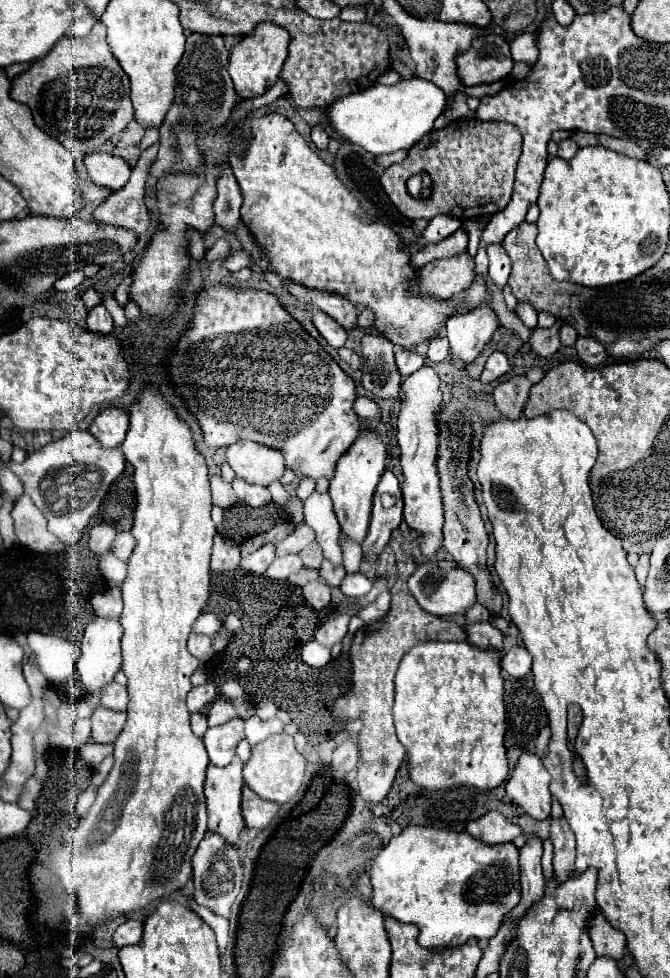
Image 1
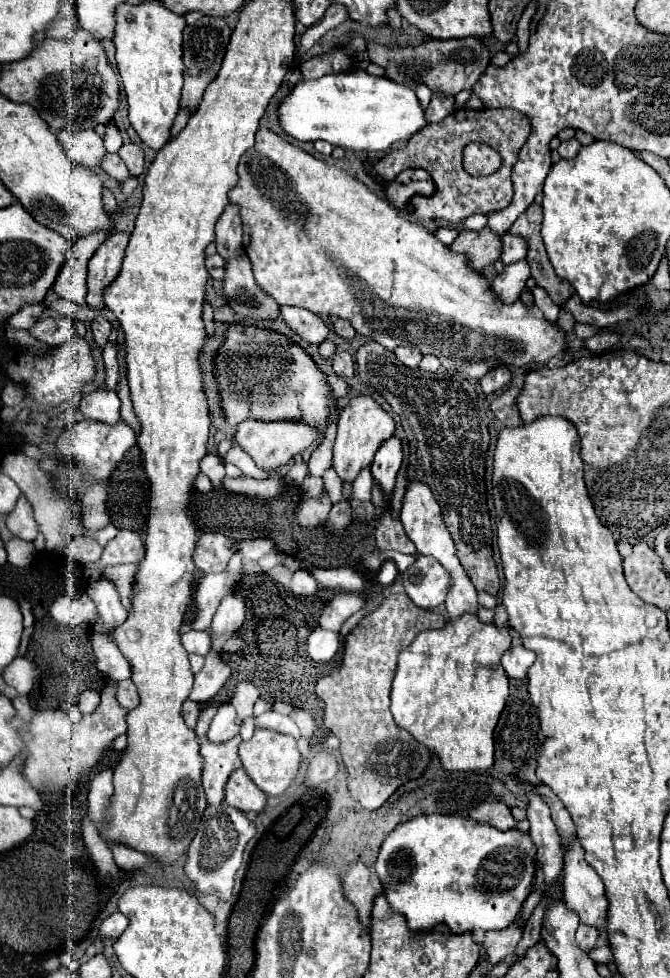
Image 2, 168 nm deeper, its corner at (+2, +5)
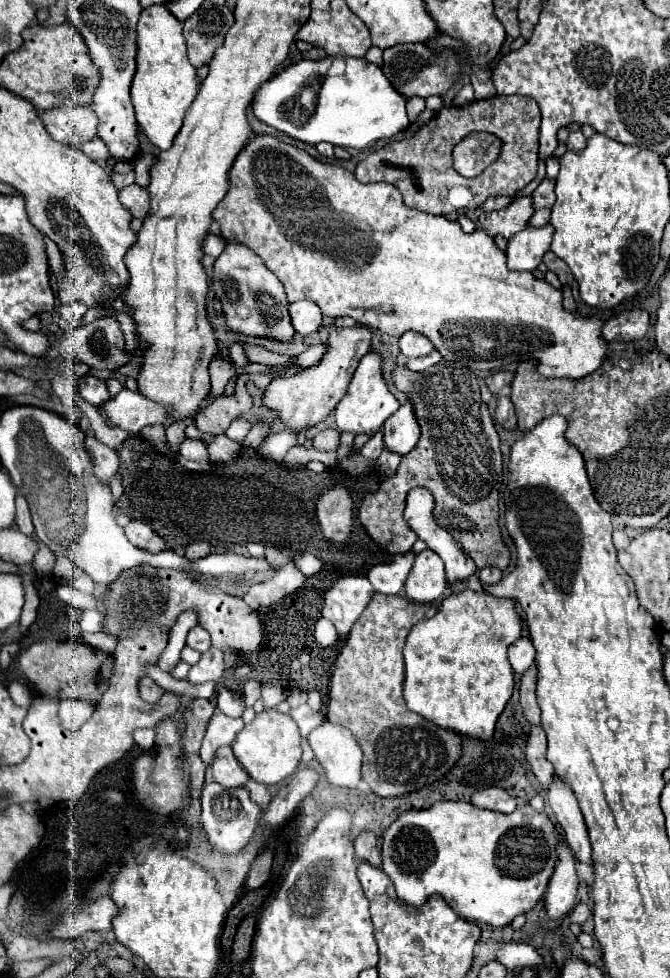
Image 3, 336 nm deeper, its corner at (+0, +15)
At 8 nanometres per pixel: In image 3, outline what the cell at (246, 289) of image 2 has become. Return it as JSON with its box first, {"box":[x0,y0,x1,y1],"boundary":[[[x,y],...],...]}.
{"box":[213,242,295,340],"boundary":[[[227,242],[213,268],[213,290],[223,306],[225,322],[229,328],[243,334],[277,340],[291,340],[295,334],[289,318],[289,302],[281,282],[265,268],[263,260],[251,248],[245,248],[245,244]]]}

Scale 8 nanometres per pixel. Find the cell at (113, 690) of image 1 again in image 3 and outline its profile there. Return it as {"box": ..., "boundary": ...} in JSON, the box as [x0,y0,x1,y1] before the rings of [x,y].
{"box":[139,678,163,702],"boundary":[[[141,678],[139,680],[139,696],[147,702],[159,702],[159,698],[163,696],[163,688],[159,688],[151,678]]]}

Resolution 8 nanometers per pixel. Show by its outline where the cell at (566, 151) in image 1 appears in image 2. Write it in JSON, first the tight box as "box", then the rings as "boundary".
{"box":[559,138,581,158],"boundary":[[[575,138],[573,140],[563,140],[561,146],[559,146],[559,154],[561,154],[561,158],[575,158],[579,148],[581,148],[581,144]]]}

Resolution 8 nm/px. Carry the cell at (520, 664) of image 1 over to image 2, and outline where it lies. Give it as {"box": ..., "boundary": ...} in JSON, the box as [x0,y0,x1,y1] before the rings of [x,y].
{"box":[503,646,535,680],"boundary":[[[513,646],[503,654],[503,668],[509,678],[523,680],[527,676],[529,666],[535,662],[535,652],[523,648],[523,646]]]}

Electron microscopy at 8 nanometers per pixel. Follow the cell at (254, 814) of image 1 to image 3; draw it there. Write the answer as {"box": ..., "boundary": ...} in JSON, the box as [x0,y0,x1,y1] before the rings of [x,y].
{"box":[211,746,249,788],"boundary":[[[229,746],[219,748],[211,766],[211,778],[225,788],[243,788],[249,782],[249,776],[245,776],[245,768],[237,764],[237,758],[233,756],[233,750]]]}

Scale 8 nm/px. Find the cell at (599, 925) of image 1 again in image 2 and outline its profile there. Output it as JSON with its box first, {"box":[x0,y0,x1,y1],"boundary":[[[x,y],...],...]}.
{"box":[565,838,607,928],"boundary":[[[571,838],[565,852],[565,902],[571,910],[579,914],[583,924],[603,928],[607,916],[607,898],[603,882],[597,876],[597,872],[591,866],[587,866],[585,850],[577,838]]]}

